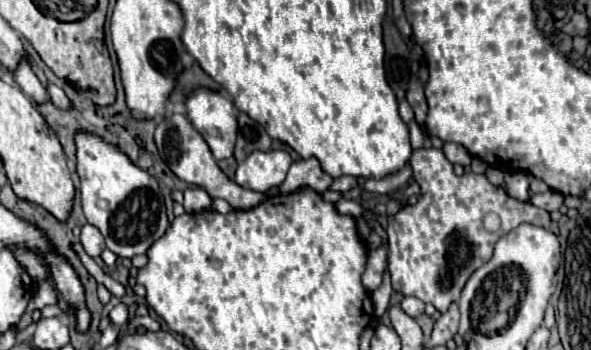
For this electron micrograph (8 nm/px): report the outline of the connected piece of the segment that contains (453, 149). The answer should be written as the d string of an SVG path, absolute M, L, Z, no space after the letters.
M448 142L448 144L444 144L444 146L442 146L442 152L444 152L444 156L446 156L452 164L470 166L472 156L470 156L470 154L468 154L468 150L466 150L466 148L462 148L460 144L452 144L452 142Z

